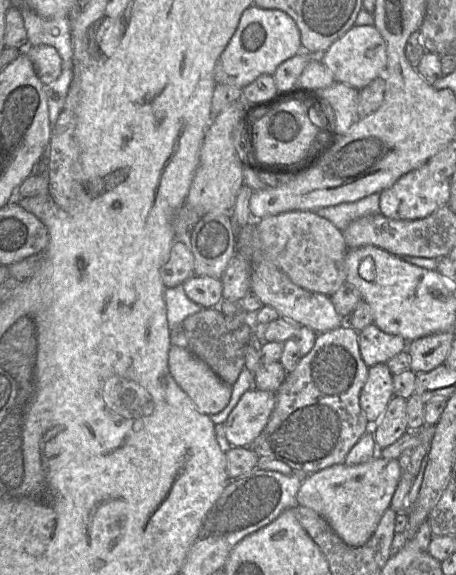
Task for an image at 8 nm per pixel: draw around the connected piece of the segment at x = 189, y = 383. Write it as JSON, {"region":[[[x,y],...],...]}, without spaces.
{"region":[[[170,347],[168,367],[179,387],[203,414],[214,415],[228,405],[232,386],[222,381],[201,359],[178,347]]]}

